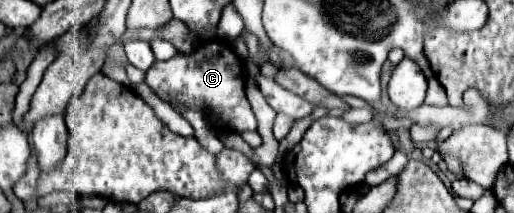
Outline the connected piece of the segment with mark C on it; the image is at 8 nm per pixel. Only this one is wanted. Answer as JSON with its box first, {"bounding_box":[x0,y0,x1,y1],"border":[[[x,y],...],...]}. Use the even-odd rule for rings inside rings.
{"bounding_box":[145,39,257,131],"border":[[[215,39],[199,45],[189,55],[175,55],[169,61],[157,61],[145,75],[145,83],[161,99],[179,101],[187,109],[197,111],[197,107],[209,109],[209,119],[229,131],[257,131],[257,119],[247,101],[242,61],[229,43]]]}

